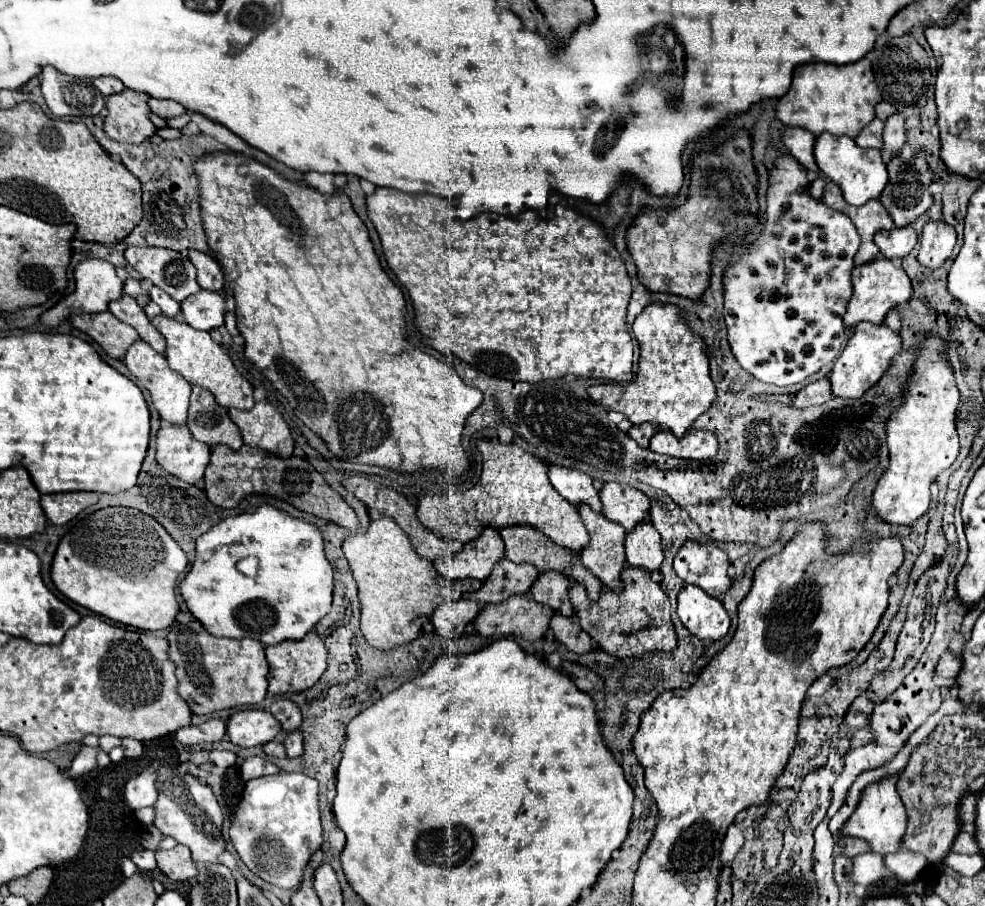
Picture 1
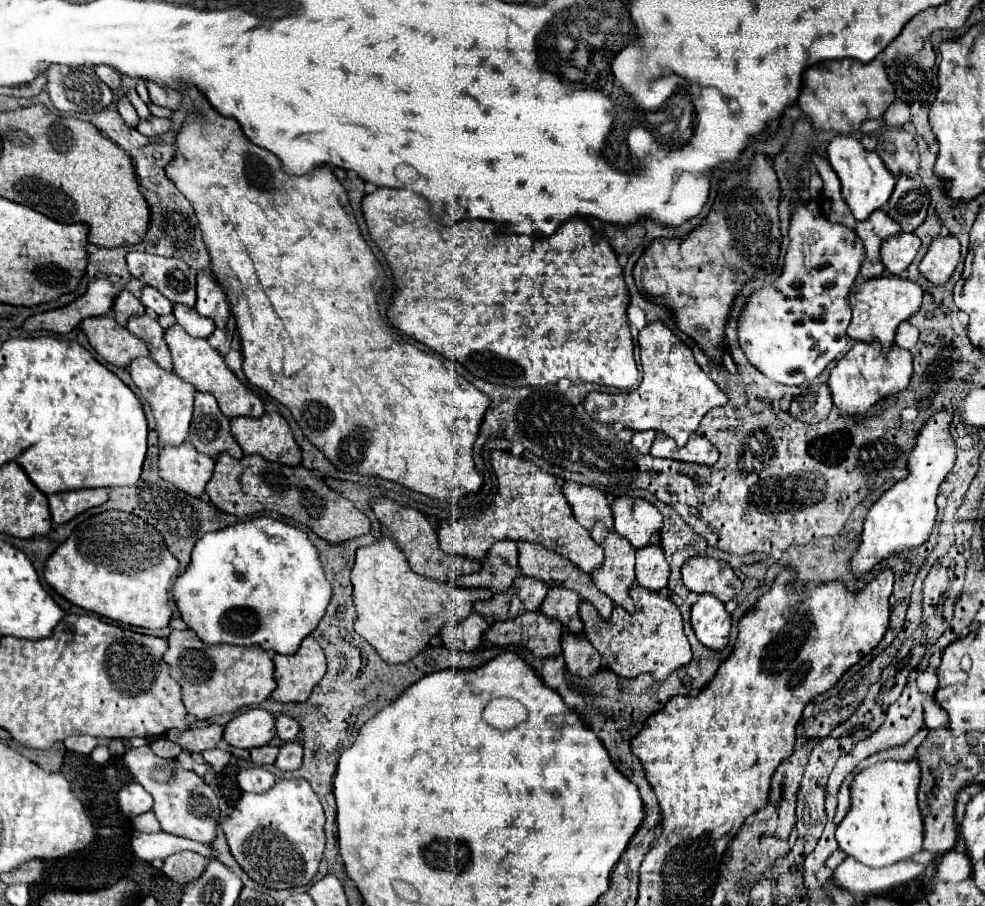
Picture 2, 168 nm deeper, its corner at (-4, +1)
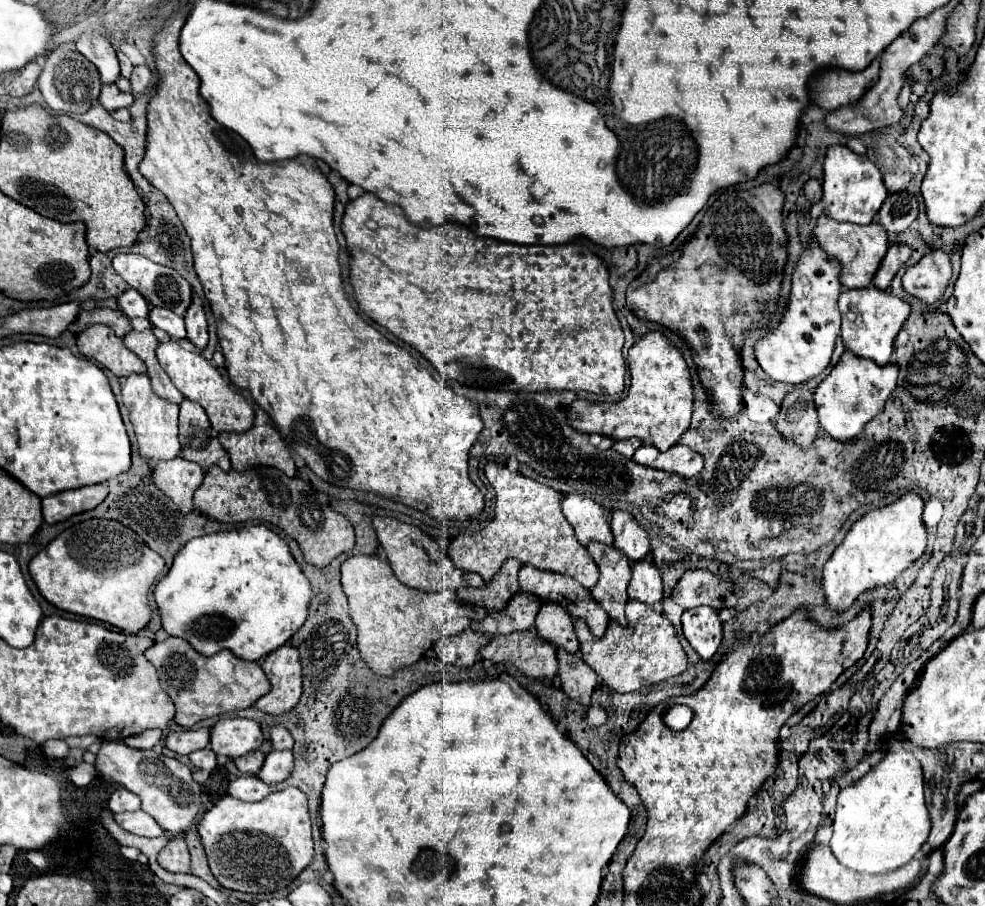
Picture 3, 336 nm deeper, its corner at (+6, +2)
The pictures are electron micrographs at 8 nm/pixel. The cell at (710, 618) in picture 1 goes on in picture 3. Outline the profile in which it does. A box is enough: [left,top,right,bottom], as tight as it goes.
[682,606,722,660]

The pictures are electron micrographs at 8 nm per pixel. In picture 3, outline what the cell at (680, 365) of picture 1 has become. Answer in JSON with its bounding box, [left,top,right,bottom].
[568,332,692,452]

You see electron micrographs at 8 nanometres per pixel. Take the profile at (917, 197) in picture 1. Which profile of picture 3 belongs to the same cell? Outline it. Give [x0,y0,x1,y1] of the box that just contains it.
[878,192,918,234]

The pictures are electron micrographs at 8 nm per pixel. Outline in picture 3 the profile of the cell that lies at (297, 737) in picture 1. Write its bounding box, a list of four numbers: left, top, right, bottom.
[256,750,294,786]

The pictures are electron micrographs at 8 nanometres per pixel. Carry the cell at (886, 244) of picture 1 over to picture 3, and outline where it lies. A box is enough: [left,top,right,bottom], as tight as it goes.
[872,244,910,290]

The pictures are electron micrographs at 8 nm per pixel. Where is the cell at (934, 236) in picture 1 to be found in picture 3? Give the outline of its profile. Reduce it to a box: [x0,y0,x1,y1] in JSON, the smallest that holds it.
[902,250,952,304]

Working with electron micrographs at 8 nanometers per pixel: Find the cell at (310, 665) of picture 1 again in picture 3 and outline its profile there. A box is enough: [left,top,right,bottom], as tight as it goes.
[254,644,302,714]

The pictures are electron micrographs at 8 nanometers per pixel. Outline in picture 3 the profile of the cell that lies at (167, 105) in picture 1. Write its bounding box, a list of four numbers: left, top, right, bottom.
[130,66,150,94]

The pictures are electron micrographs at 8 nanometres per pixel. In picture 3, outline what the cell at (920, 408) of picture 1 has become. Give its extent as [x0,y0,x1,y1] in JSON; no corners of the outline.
[822,492,926,614]

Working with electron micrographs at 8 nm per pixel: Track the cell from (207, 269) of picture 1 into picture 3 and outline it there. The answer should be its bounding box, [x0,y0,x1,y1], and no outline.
[186,294,208,348]

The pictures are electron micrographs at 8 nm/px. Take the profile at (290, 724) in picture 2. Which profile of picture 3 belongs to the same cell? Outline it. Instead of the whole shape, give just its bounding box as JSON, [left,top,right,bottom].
[270,726,294,750]

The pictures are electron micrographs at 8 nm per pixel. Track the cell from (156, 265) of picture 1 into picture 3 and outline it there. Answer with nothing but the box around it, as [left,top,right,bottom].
[112,254,192,316]

